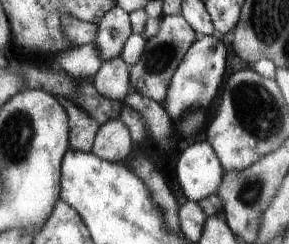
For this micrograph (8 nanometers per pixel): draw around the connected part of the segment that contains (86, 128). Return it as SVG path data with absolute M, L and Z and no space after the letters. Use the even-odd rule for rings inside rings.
M59 94L53 96L55 102L61 104L61 108L67 114L69 122L69 147L73 150L83 150L92 152L95 136L99 132L99 124L79 106L75 106L73 101Z

